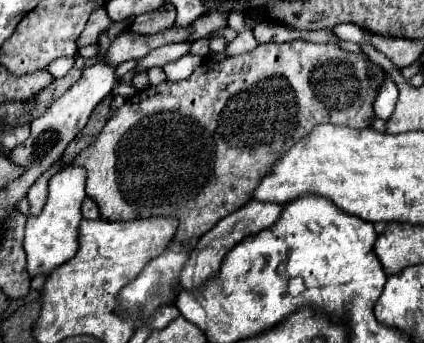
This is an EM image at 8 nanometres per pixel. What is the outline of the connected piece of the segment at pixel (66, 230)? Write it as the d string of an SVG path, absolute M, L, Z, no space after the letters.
M66 167L50 179L48 201L40 215L28 217L26 235L24 235L24 251L28 273L48 275L52 269L60 267L66 259L72 259L78 251L78 225L82 221L82 201L86 199L86 169L82 167Z

